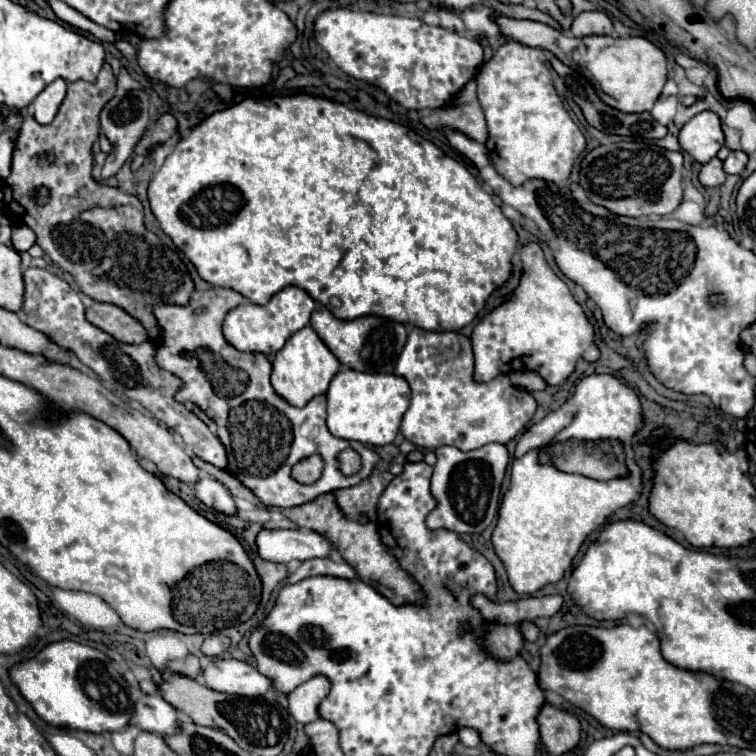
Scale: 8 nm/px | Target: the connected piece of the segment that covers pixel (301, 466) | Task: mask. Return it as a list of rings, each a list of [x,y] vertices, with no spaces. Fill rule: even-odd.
[[[312,454],[304,460],[300,460],[296,466],[296,472],[300,472],[300,482],[316,482],[320,478],[320,464],[324,464],[324,460],[318,454]]]

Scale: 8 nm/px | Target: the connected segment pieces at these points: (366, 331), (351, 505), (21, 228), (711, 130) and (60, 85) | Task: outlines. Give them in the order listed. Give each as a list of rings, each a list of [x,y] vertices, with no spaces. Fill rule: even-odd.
[[[316,304],[312,312],[310,326],[322,338],[322,342],[330,348],[330,352],[338,358],[340,364],[358,370],[358,372],[394,372],[396,360],[406,344],[406,326],[380,316],[362,316],[356,320],[338,320],[332,316],[328,308]]]
[[[372,472],[366,480],[362,480],[358,486],[336,490],[334,498],[340,508],[340,512],[346,518],[358,518],[360,514],[368,516],[370,522],[376,522],[376,504],[384,488],[392,482],[394,474],[390,472]]]
[[[14,224],[12,226],[12,244],[18,252],[28,250],[36,242],[36,234],[26,224]]]
[[[700,112],[680,130],[680,146],[700,164],[710,162],[724,146],[724,132],[718,114]]]
[[[62,78],[54,80],[52,84],[48,84],[32,102],[34,108],[34,118],[40,124],[50,124],[62,104],[66,96],[66,82]]]

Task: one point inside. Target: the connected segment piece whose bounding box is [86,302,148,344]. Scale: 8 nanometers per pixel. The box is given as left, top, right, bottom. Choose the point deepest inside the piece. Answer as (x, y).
(116, 321)

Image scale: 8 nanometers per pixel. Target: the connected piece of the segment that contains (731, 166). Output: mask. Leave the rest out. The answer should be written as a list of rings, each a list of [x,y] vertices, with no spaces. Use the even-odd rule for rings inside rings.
[[[742,150],[730,152],[730,156],[724,160],[724,170],[726,170],[726,174],[740,174],[744,170],[746,162],[748,162],[746,152],[742,152]]]

